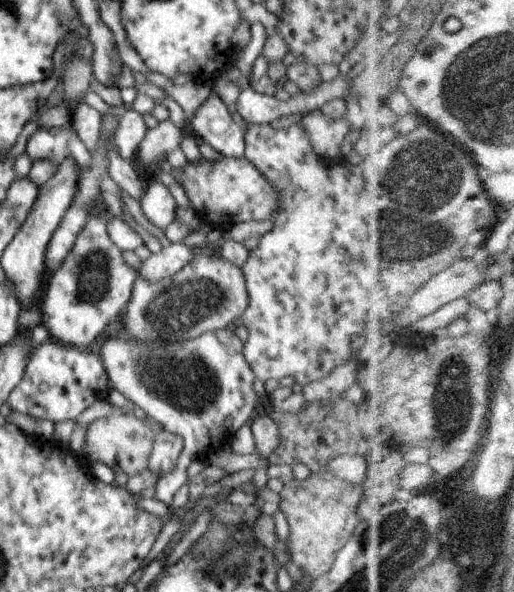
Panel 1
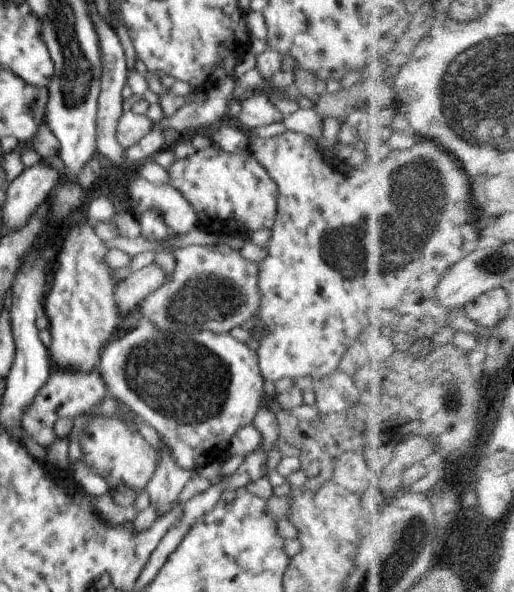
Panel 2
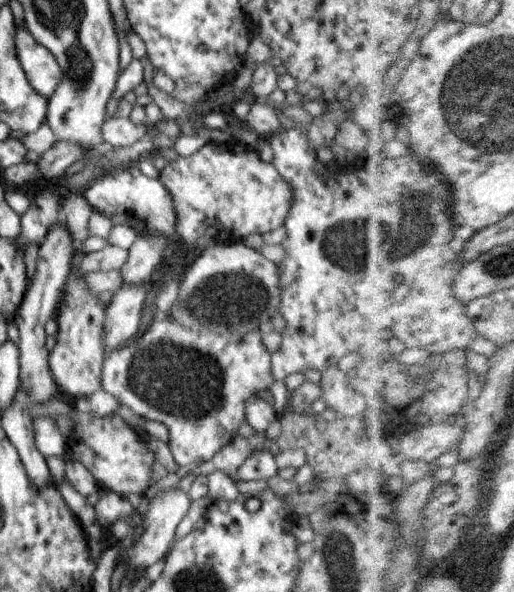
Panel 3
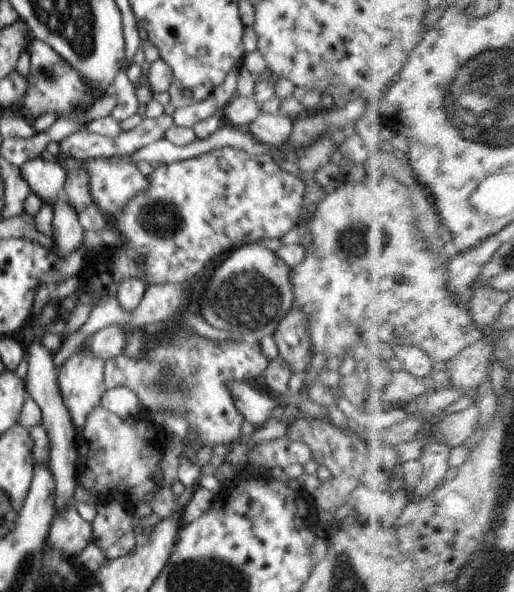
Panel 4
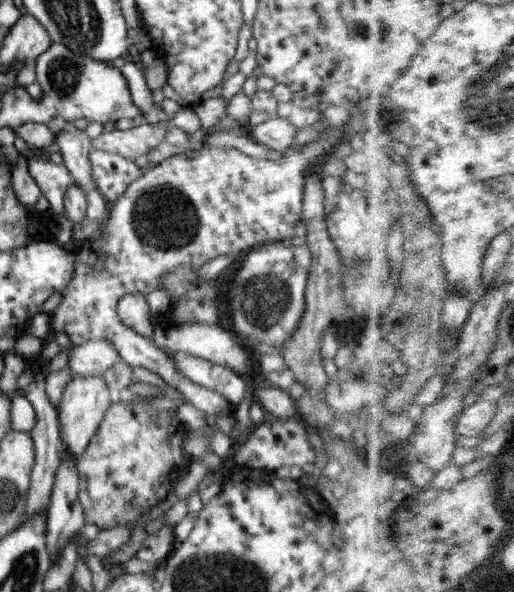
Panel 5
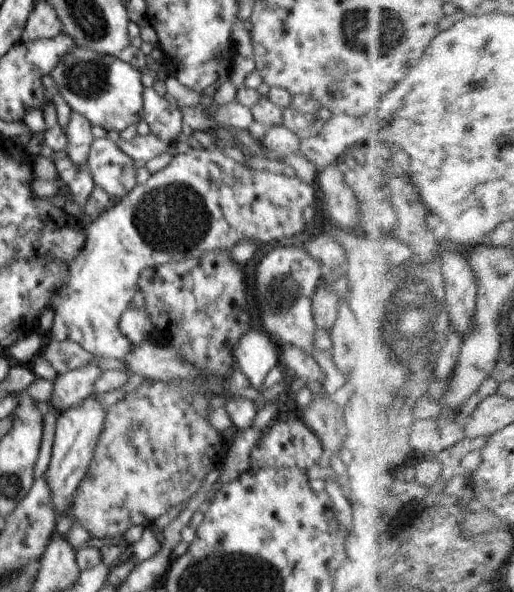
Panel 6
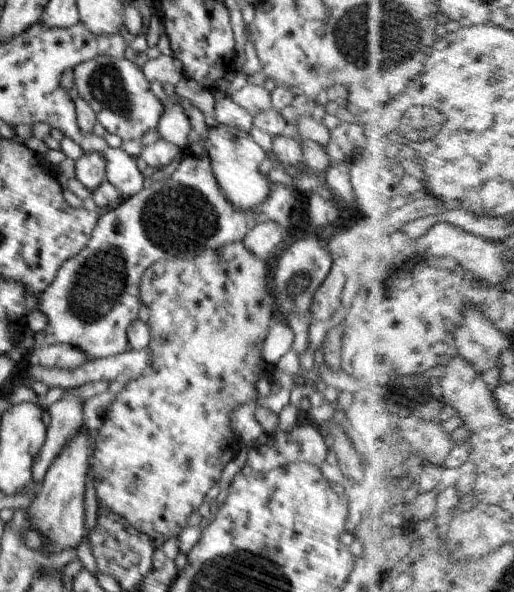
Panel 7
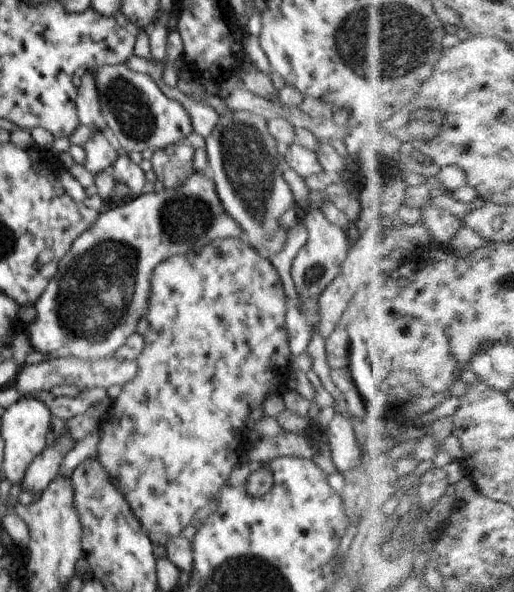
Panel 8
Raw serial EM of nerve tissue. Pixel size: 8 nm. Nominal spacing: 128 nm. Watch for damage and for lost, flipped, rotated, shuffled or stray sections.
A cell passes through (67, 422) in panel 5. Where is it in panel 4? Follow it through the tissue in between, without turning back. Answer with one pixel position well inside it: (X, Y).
(81, 380)

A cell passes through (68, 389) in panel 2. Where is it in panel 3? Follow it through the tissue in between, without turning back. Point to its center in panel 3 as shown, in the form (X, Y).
(49, 441)

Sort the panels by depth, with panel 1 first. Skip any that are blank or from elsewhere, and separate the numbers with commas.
1, 2, 3, 4, 5, 6, 7, 8

